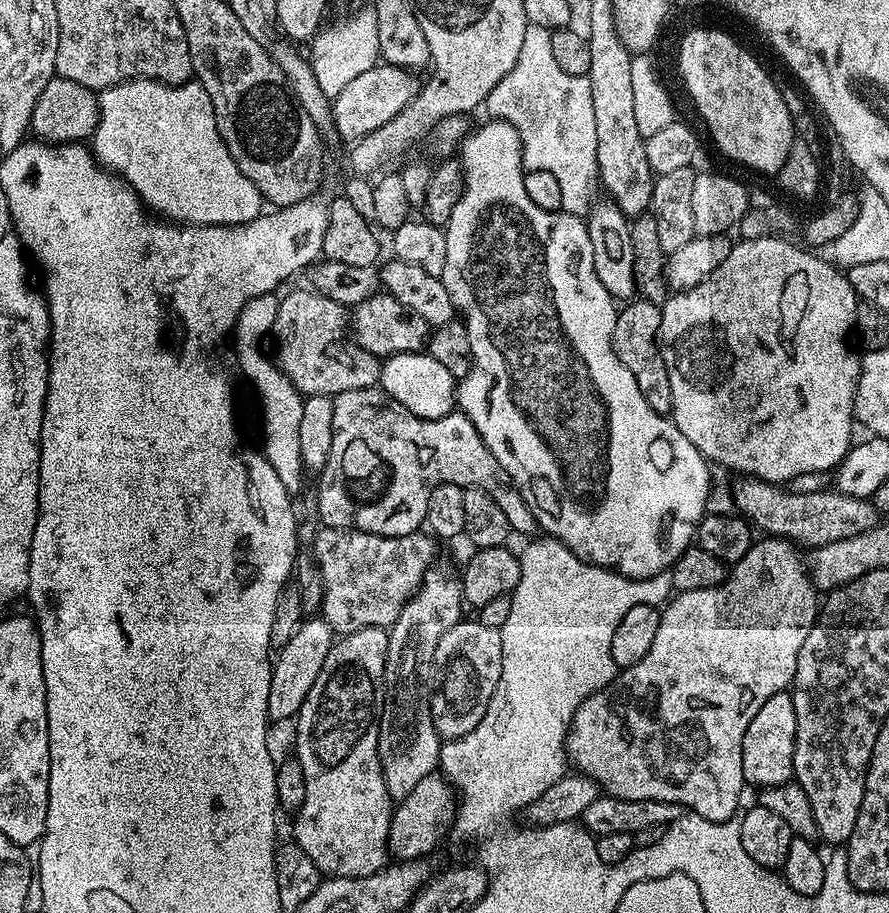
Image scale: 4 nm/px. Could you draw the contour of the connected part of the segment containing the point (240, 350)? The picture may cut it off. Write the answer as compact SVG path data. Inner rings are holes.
M276 292L258 294L258 298L250 298L242 306L239 318L236 319L234 340L236 336L236 352L234 348L234 360L240 363L244 376L248 379L250 387L256 391L260 399L260 420L264 423L264 456L278 470L278 478L282 478L282 486L290 494L296 494L300 488L300 479L306 476L306 469L301 462L302 442L298 442L298 434L302 426L302 410L305 397L286 378L285 374L276 365L271 355L264 353L264 336L269 335L274 324L274 318L278 316L278 306L281 297Z

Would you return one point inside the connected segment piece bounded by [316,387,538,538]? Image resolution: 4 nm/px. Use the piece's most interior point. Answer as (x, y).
(384, 462)

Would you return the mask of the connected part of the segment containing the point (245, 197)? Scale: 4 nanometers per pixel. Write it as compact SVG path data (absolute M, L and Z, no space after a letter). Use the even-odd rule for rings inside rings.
M143 78L125 80L113 88L103 89L98 99L100 121L90 137L91 147L104 148L103 167L125 180L153 213L161 212L156 214L185 224L245 224L261 215L261 194L254 182L238 170L238 162L234 162L230 150L226 150L218 134L210 94L206 94L198 82L161 84L158 80Z

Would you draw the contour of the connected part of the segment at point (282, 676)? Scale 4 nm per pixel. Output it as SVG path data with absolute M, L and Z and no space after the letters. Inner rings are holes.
M308 618L301 624L294 638L290 638L290 642L286 642L286 646L279 649L280 661L277 659L273 663L270 678L269 721L288 719L291 721L300 715L302 702L306 694L310 694L310 686L314 686L314 678L318 678L333 643L334 633L326 621L322 618Z

